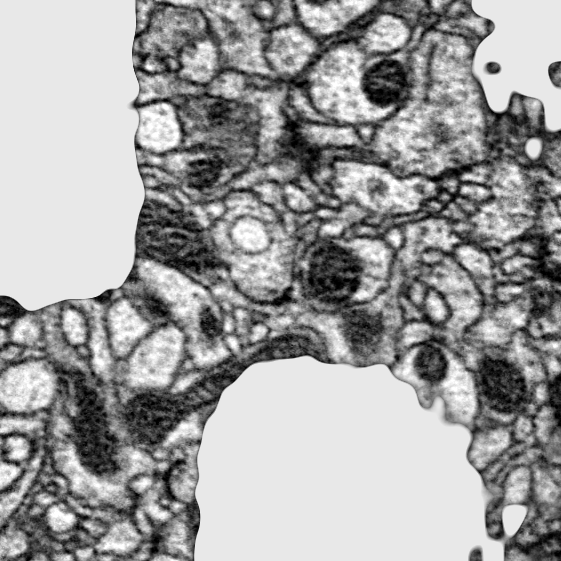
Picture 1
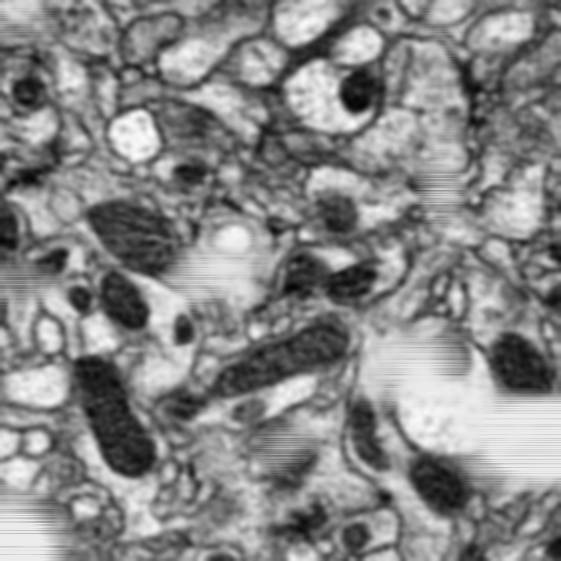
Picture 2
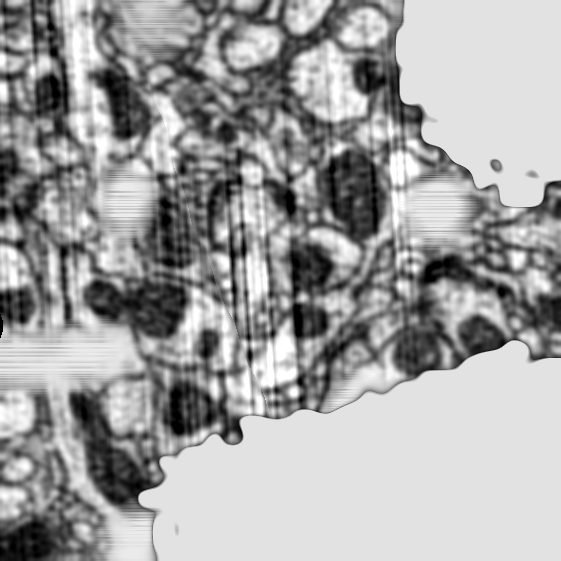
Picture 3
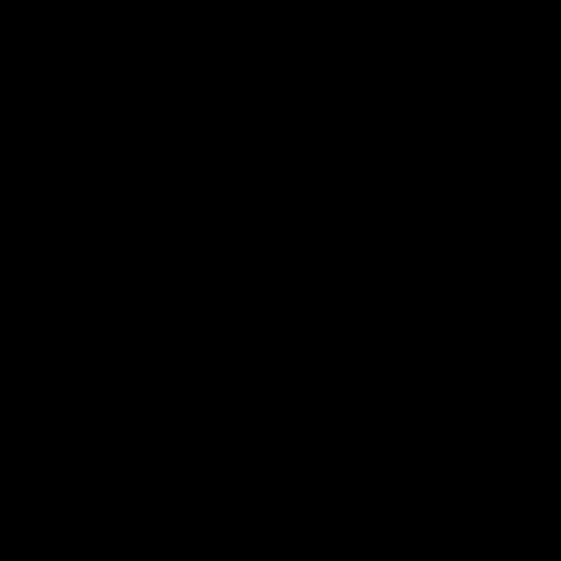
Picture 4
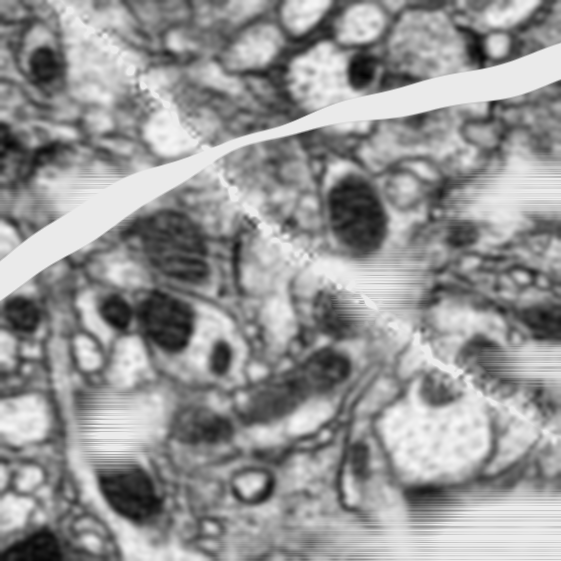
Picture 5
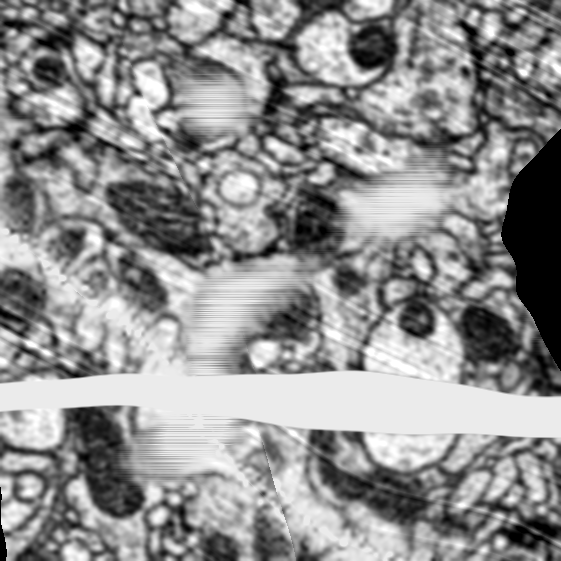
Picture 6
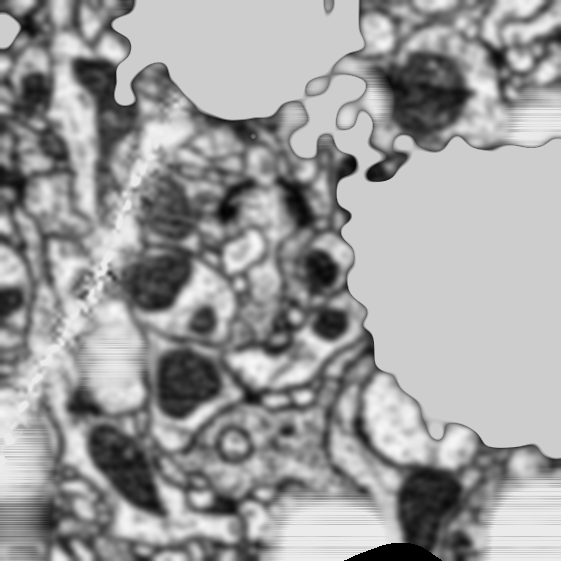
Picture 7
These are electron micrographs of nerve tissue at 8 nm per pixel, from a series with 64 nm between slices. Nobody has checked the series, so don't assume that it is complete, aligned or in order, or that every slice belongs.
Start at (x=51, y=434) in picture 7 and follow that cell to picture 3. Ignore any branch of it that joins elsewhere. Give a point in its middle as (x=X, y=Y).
(x=57, y=475)

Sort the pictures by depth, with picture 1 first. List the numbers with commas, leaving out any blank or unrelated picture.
1, 6, 2, 5, 3, 7

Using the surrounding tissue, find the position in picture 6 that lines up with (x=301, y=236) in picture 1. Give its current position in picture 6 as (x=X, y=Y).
(x=288, y=187)

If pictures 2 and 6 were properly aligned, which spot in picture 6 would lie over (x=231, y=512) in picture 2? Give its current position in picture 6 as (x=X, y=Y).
(x=222, y=557)

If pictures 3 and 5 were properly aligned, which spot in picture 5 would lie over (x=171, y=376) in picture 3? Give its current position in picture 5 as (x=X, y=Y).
(x=184, y=392)

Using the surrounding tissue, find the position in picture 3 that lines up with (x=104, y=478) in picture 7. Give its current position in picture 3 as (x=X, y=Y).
(x=106, y=504)

